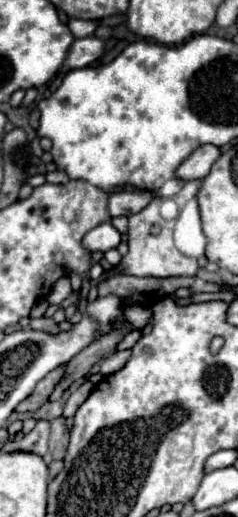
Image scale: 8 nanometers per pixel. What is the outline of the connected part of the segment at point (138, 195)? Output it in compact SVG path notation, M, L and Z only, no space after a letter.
M120 191L120 193L112 193L110 195L110 203L108 203L108 211L112 217L118 215L132 215L138 213L140 209L144 209L144 205L148 205L148 201L152 201L156 195L152 191Z

